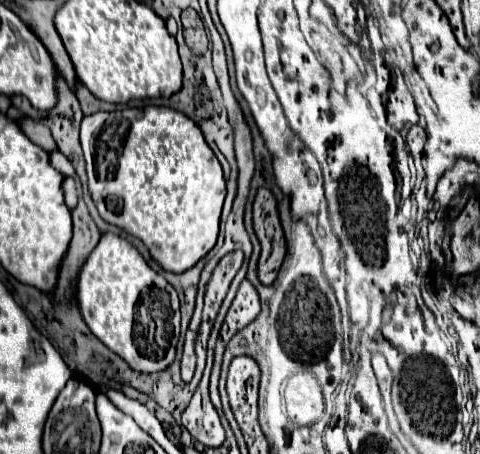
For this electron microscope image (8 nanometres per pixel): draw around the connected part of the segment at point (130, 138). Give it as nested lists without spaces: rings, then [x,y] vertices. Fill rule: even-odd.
[[[144,106],[144,108],[126,108],[126,110],[114,110],[114,112],[96,112],[90,116],[84,116],[82,120],[82,130],[80,130],[80,142],[84,148],[84,158],[86,158],[86,172],[88,172],[88,188],[90,188],[90,196],[100,212],[100,216],[118,226],[120,230],[140,238],[144,242],[144,246],[150,250],[150,256],[168,272],[186,272],[188,268],[192,268],[200,258],[204,258],[216,244],[218,240],[218,232],[220,232],[220,214],[222,214],[222,206],[224,206],[224,198],[226,198],[226,180],[224,180],[224,172],[222,166],[218,162],[218,158],[214,156],[212,148],[206,144],[200,128],[194,124],[194,120],[190,120],[188,116],[184,116],[182,112],[168,108],[168,106]],[[116,200],[122,200],[122,210],[118,214],[116,210]]]

